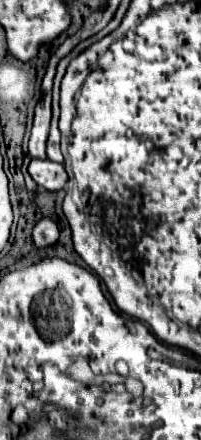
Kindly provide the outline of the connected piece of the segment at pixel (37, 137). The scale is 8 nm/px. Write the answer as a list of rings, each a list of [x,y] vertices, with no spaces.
[[[41,98],[37,104],[37,114],[31,128],[29,138],[29,154],[33,158],[45,158],[45,144],[49,136],[49,122],[51,122],[51,98]]]

